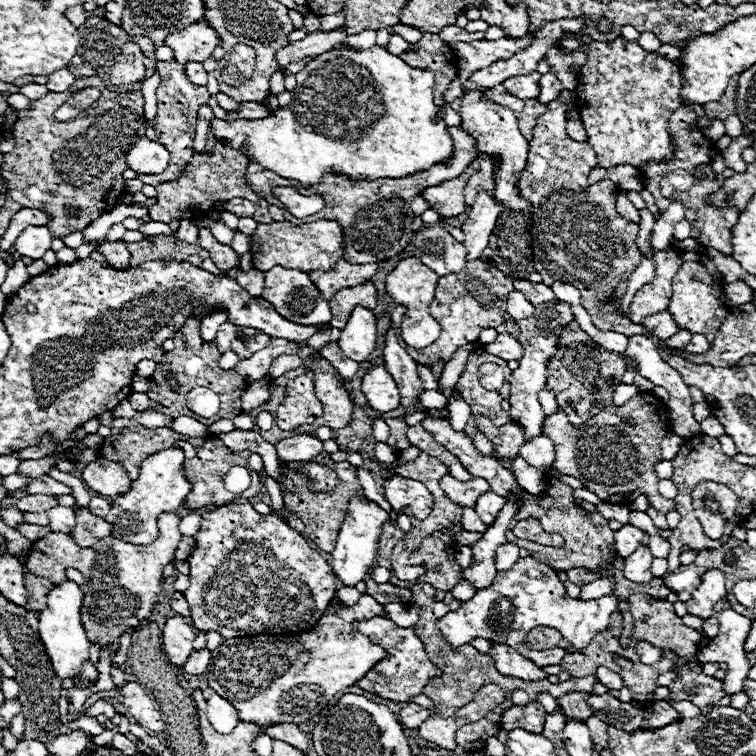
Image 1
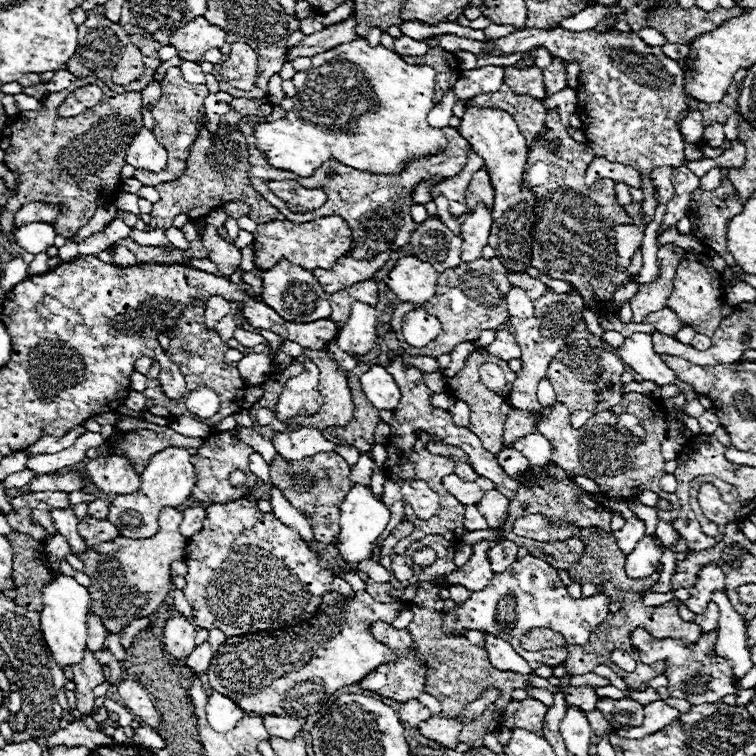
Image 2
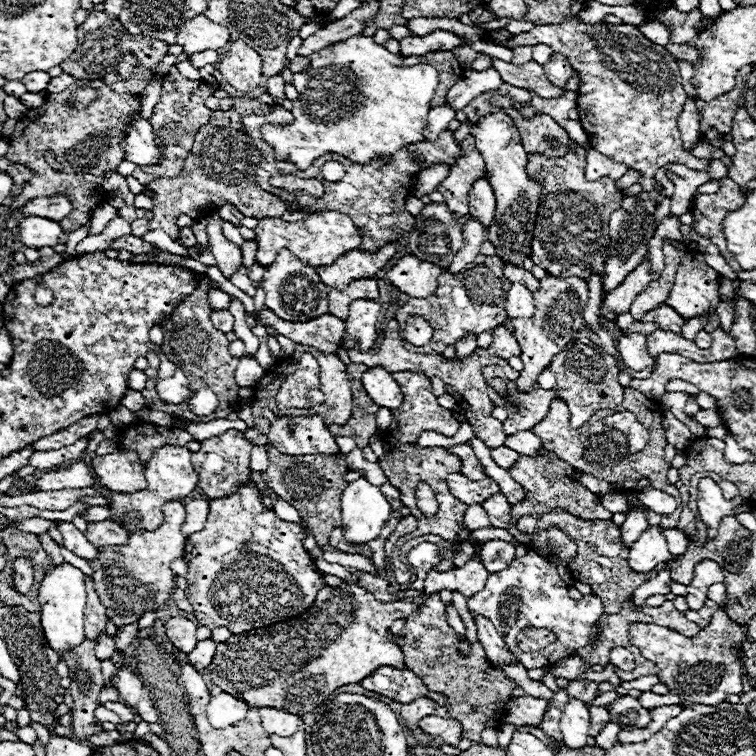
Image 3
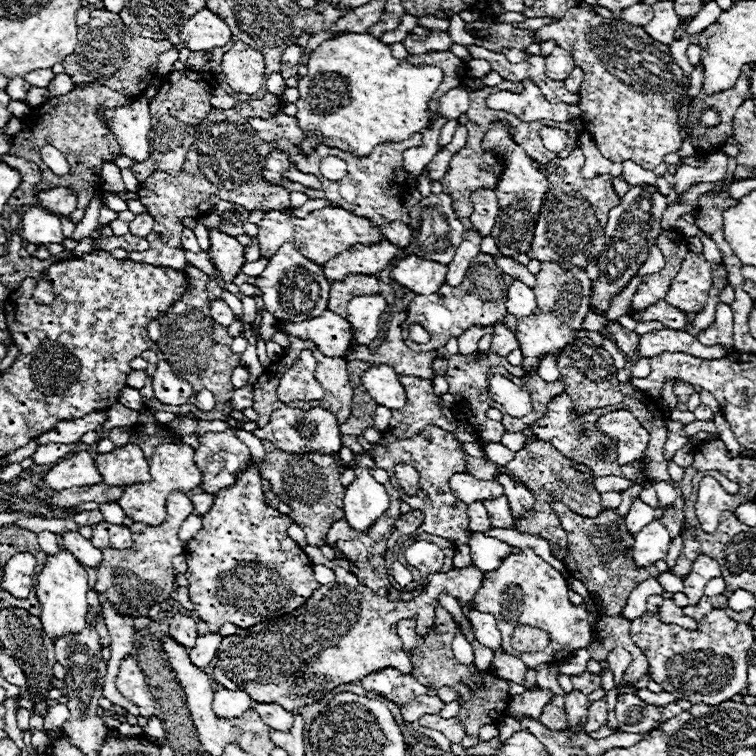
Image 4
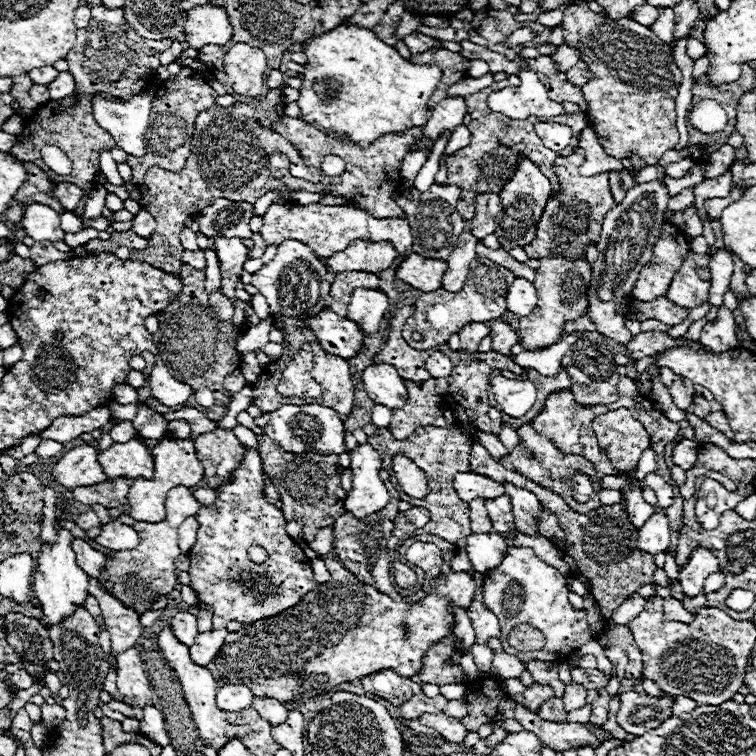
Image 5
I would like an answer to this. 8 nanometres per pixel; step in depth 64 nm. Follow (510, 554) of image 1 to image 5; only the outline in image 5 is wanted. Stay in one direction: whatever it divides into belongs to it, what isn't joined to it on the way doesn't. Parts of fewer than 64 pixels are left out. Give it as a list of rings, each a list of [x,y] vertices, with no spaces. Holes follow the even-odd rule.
[[[470,534],[466,544],[472,568],[482,574],[502,562],[502,558],[506,556],[506,548],[506,542],[498,534]]]

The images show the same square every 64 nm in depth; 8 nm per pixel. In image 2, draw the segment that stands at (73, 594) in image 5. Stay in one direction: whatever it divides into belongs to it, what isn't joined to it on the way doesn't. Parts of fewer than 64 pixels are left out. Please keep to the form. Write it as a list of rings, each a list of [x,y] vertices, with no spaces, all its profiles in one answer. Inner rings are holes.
[[[60,574],[56,580],[46,584],[46,588],[42,590],[42,598],[44,598],[44,608],[40,612],[40,630],[48,650],[52,652],[54,662],[60,668],[78,664],[78,660],[82,660],[84,656],[88,640],[88,628],[86,628],[86,608],[90,602],[88,590],[80,586],[74,578]]]

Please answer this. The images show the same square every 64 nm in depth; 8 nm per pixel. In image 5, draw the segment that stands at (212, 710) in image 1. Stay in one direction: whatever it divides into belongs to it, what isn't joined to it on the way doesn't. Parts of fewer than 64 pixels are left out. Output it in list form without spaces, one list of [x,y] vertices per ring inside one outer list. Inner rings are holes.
[[[224,684],[216,692],[216,704],[226,712],[238,712],[252,704],[252,692],[244,684]]]

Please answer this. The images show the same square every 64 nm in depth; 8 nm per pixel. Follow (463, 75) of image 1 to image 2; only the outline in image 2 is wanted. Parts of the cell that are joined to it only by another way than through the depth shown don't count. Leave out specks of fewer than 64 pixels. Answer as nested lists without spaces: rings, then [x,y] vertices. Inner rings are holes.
[[[562,28],[556,30],[524,30],[508,34],[506,38],[498,40],[466,40],[458,36],[436,36],[434,42],[430,40],[412,40],[406,36],[394,38],[394,52],[400,56],[422,56],[428,44],[440,44],[450,52],[472,52],[476,58],[490,56],[492,50],[498,50],[506,56],[514,52],[526,52],[534,46],[548,48],[550,54],[566,60],[580,62],[580,76],[578,76],[578,116],[582,120],[582,130],[588,140],[588,146],[596,152],[596,156],[606,158],[608,162],[628,164],[636,168],[641,174],[641,189],[644,194],[644,205],[641,214],[647,226],[653,218],[659,204],[654,199],[655,188],[648,182],[648,174],[652,168],[670,166],[676,168],[685,165],[698,178],[702,178],[710,168],[740,168],[745,161],[745,146],[739,140],[731,141],[731,148],[724,150],[716,159],[704,158],[698,162],[688,162],[684,158],[684,142],[680,130],[674,126],[674,118],[680,110],[686,108],[684,96],[684,72],[676,60],[662,54],[660,48],[646,46],[636,34],[626,32],[608,32],[598,34],[594,30],[584,32],[568,32]],[[450,88],[450,90],[442,96],[442,102],[436,104],[436,106],[432,108],[432,112],[428,114],[428,122],[430,122],[432,126],[438,126],[438,128],[448,126],[448,120],[452,118],[452,106],[454,106],[454,102],[456,102],[454,90]]]

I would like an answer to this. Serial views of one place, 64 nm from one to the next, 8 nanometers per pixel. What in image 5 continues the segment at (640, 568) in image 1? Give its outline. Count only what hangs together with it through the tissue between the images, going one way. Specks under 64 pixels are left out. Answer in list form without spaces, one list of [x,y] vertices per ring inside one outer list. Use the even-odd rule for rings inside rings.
[[[664,512],[652,514],[638,532],[638,548],[648,554],[666,552],[670,546],[670,526]]]

